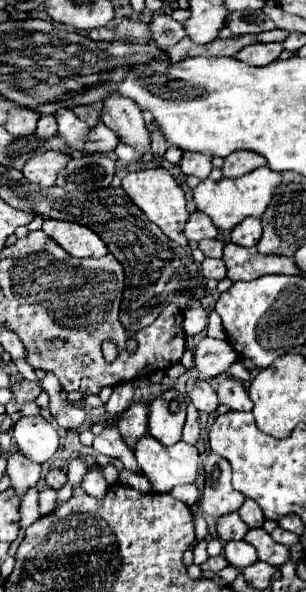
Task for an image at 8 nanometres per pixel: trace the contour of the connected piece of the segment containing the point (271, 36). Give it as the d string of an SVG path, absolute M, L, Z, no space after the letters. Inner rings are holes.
M274 29L272 31L262 32L256 36L257 42L269 43L269 42L283 42L289 33L281 31L280 29Z

